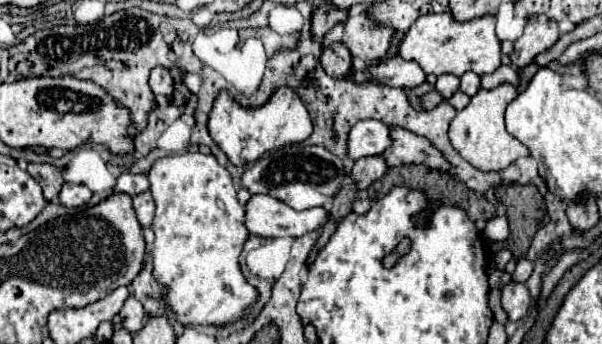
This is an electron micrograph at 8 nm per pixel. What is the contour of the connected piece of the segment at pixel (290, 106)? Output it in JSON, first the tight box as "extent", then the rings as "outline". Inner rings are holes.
{"extent":[207,87,313,167],"outline":[[[277,87],[267,103],[261,107],[243,107],[237,103],[229,91],[219,91],[209,113],[207,131],[219,149],[229,157],[235,167],[243,167],[251,161],[257,161],[263,153],[279,149],[289,143],[301,143],[311,137],[313,121],[301,97],[291,87]]]}

